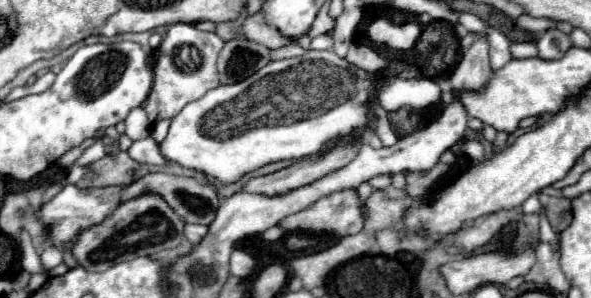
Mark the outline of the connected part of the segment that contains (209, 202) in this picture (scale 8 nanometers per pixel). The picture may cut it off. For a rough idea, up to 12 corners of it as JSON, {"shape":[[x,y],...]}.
{"shape":[[147,174],[127,186],[123,202],[157,192],[183,222],[211,224],[219,206],[213,184]]}

